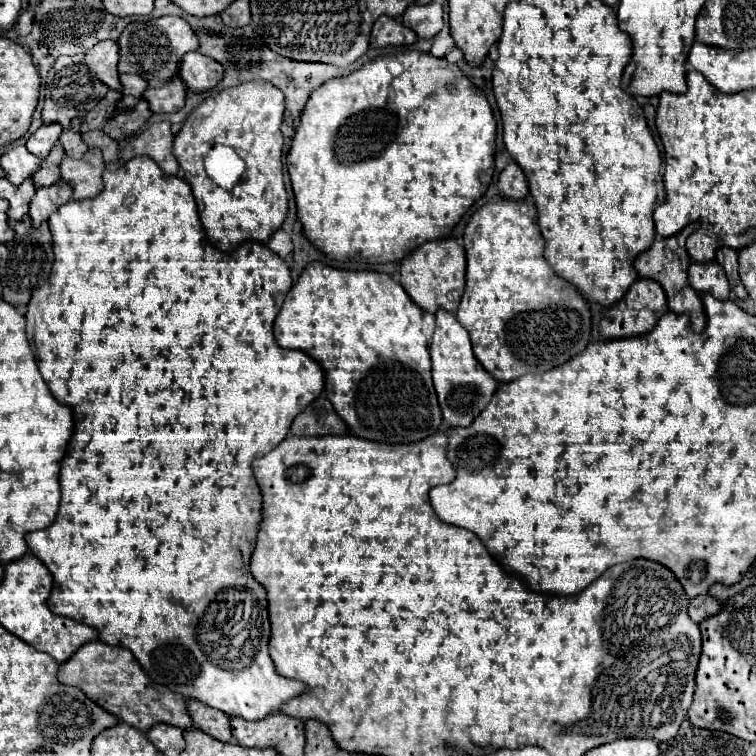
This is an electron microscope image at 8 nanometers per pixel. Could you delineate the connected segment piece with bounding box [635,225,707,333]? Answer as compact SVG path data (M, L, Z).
M691 225L685 227L683 231L679 231L677 235L673 237L667 237L667 239L657 239L651 249L643 251L637 259L635 259L635 269L641 277L645 279L655 279L667 293L667 303L669 303L669 309L673 313L685 313L691 317L691 327L695 333L701 333L705 329L705 323L707 323L707 317L705 317L705 309L703 309L703 301L701 301L701 295L689 287L689 281L687 281L687 269L691 265L691 259L685 251L685 239L691 235Z

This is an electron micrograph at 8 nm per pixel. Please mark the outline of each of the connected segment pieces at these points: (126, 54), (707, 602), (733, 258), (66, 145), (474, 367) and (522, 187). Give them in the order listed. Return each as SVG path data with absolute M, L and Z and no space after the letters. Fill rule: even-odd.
M159 17L151 21L129 23L119 37L119 47L121 47L121 59L119 59L121 73L139 75L147 79L149 87L161 87L179 73L179 63L183 55L199 49L199 39L195 37L195 31L191 31L185 19Z
M701 595L701 597L695 597L689 601L687 611L689 611L691 621L701 623L703 619L717 615L721 611L721 605L715 603L715 599L711 599L711 595Z
M721 247L717 251L717 259L715 261L723 267L723 271L725 271L727 279L729 279L733 295L739 297L739 299L747 299L747 291L741 285L741 279L739 279L739 273L737 273L737 251L731 251L729 247Z
M73 129L63 131L63 135L59 137L59 141L61 141L61 145L63 145L63 149L65 149L65 153L67 153L69 157L83 157L83 155L87 153L87 149L89 149L89 147L83 143L81 133L79 133L79 131L73 131Z
M443 309L437 311L437 329L429 351L433 361L433 383L443 411L443 421L449 423L451 427L471 425L475 417L491 401L497 389L497 381L493 381L491 375L487 375L487 371L483 371L481 363L475 359L469 335L453 313L447 313Z
M513 161L501 171L497 187L499 187L501 195L507 199L525 199L529 195L527 179L525 179L523 171L517 167L517 163L513 163Z

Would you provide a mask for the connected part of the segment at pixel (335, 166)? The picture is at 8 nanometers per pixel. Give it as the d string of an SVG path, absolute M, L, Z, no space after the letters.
M403 49L393 55L377 57L365 63L361 69L349 73L347 77L339 77L317 87L307 105L301 111L299 125L295 129L295 137L287 151L287 171L291 177L295 203L297 203L297 219L303 225L305 237L327 257L335 261L369 261L369 263L395 263L405 255L415 251L421 243L445 239L451 235L453 227L467 213L467 209L485 195L491 177L493 177L493 151L495 151L495 117L487 103L483 91L479 91L457 65L447 63L445 59L431 57L427 53L419 53L413 49Z

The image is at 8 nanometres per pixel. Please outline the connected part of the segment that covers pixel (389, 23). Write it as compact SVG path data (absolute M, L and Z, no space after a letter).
M381 15L371 31L371 47L399 47L399 45L413 45L417 41L417 35L407 29L405 25L397 23L391 17Z

